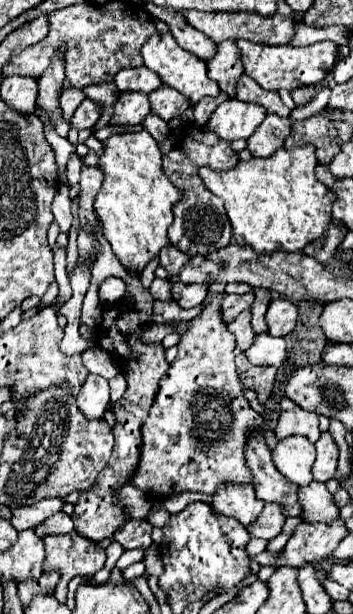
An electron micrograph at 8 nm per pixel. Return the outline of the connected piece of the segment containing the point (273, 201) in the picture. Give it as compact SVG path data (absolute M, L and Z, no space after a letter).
M310 145L290 151L278 149L266 159L252 157L230 171L218 173L210 167L200 167L198 173L204 185L224 199L236 243L246 243L258 255L272 255L274 251L302 251L308 243L326 235L336 195L316 179L316 167L316 147Z

